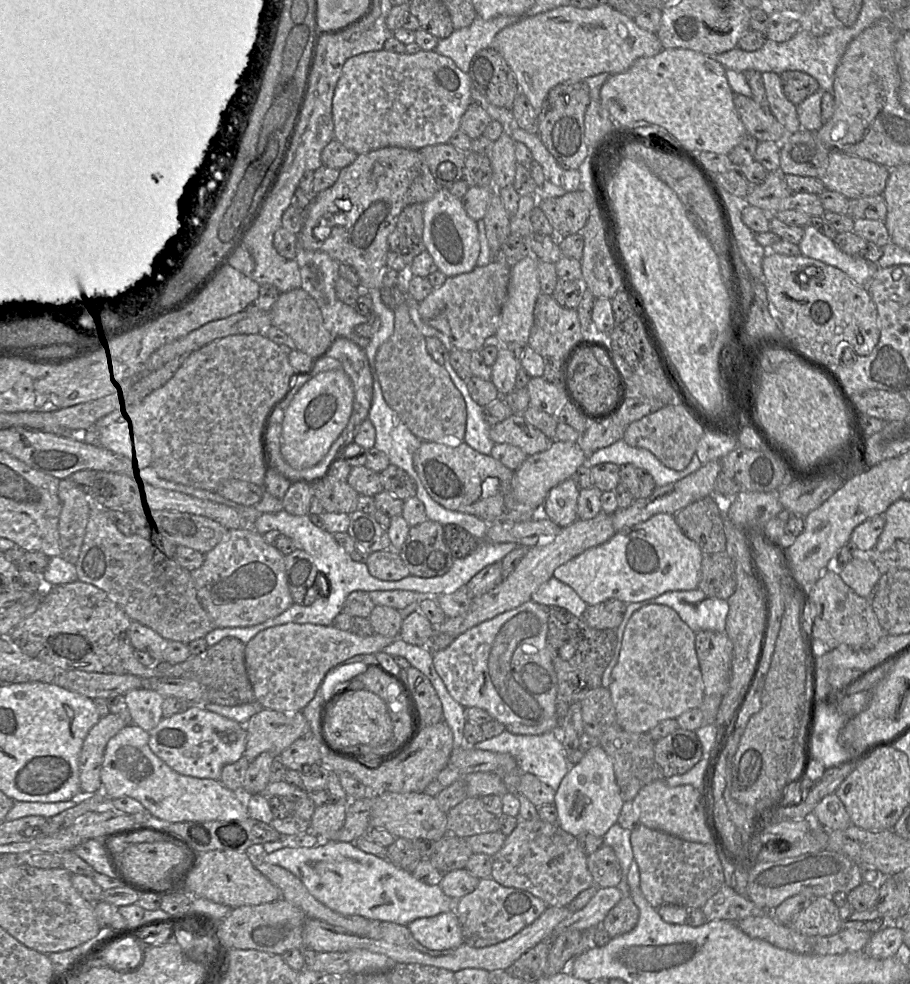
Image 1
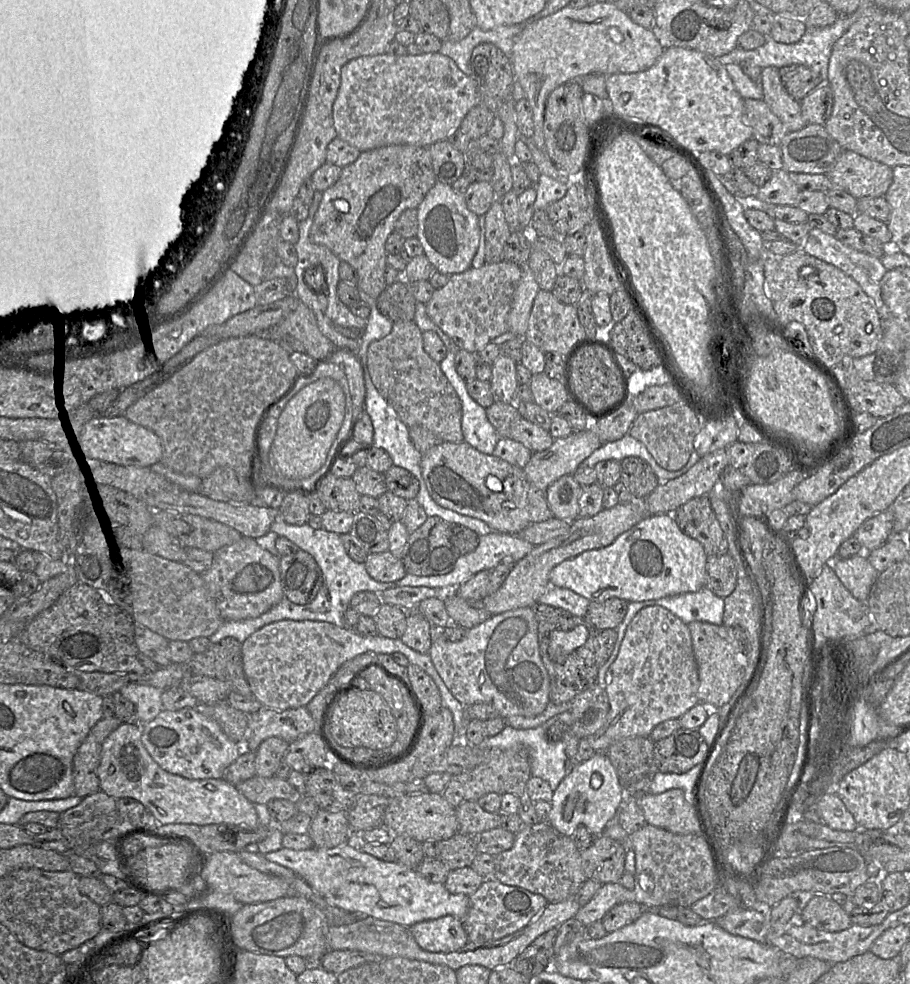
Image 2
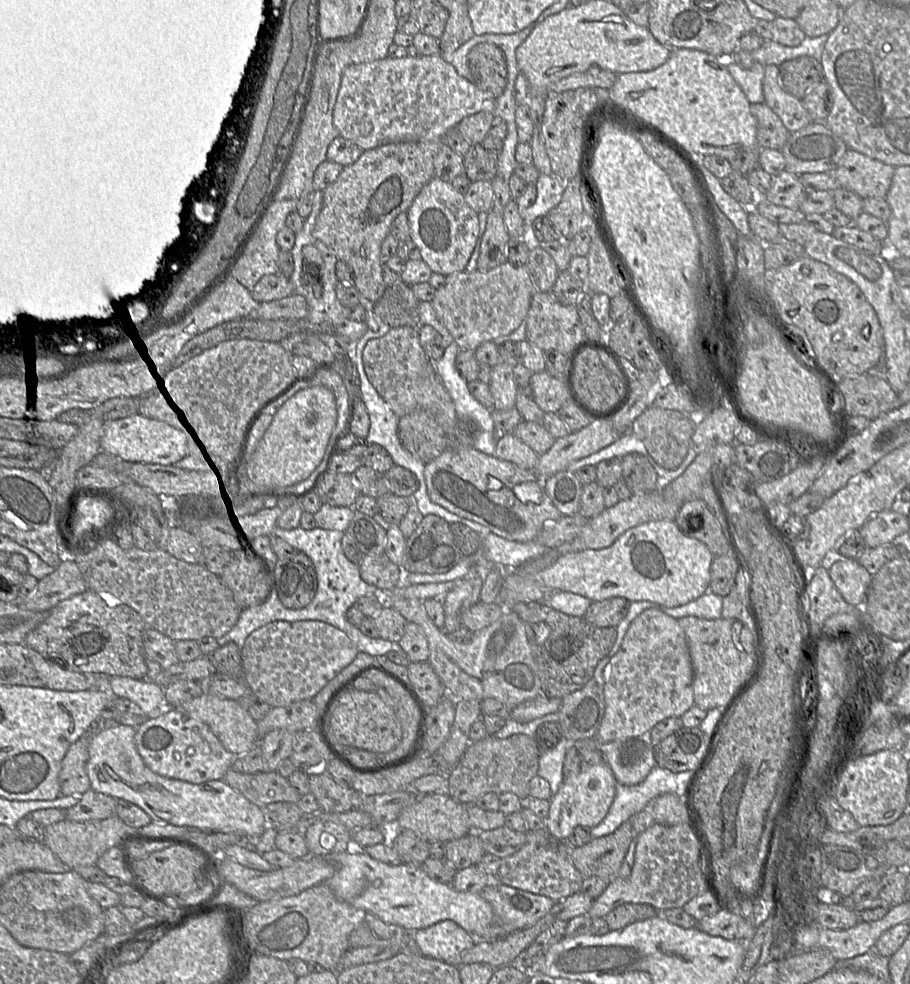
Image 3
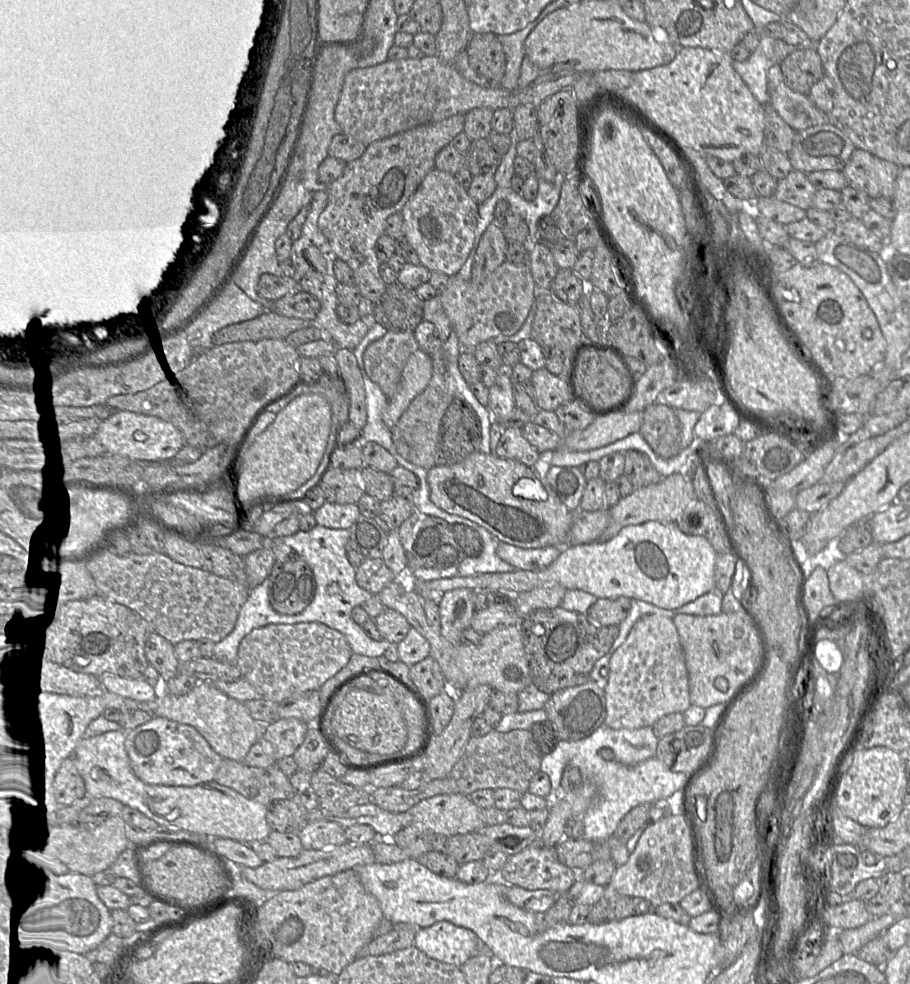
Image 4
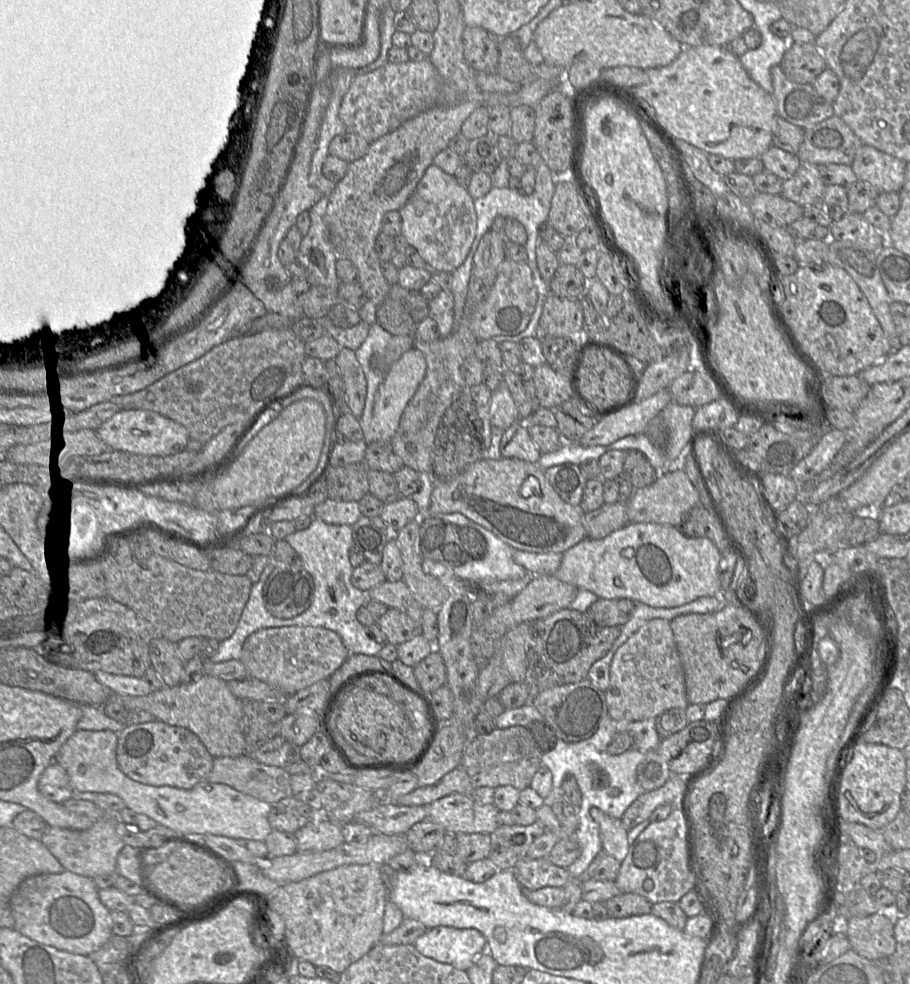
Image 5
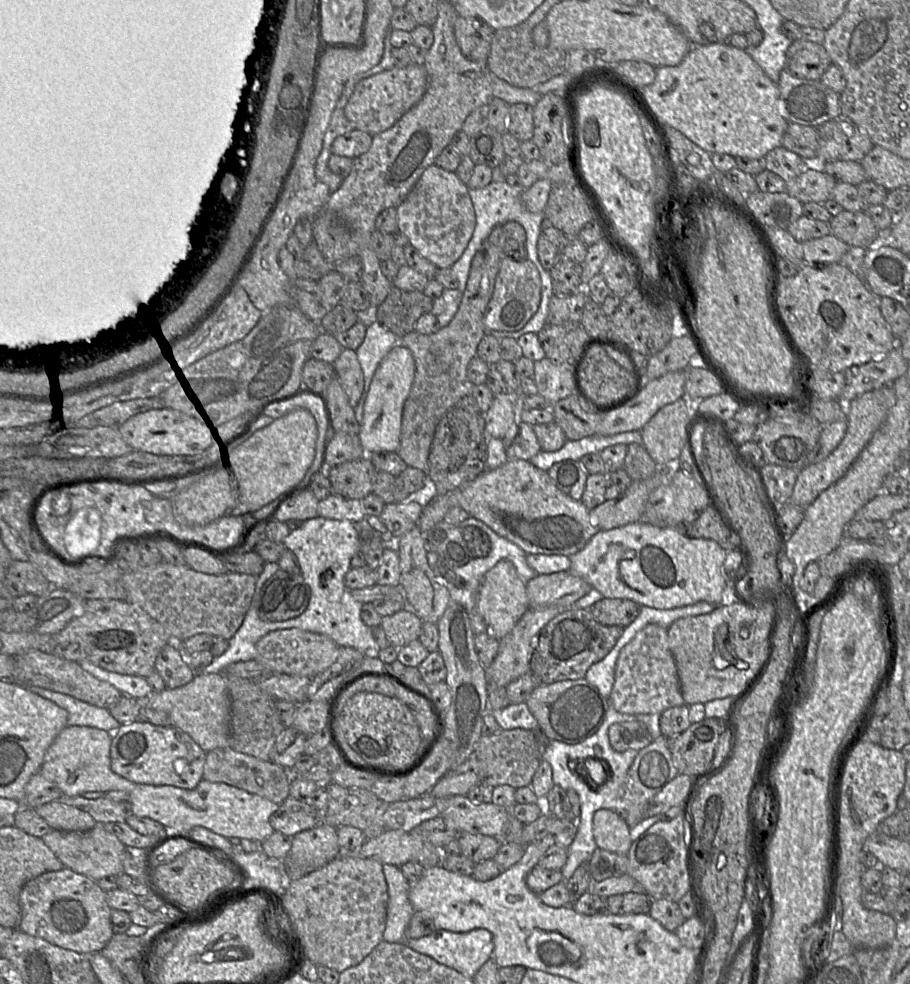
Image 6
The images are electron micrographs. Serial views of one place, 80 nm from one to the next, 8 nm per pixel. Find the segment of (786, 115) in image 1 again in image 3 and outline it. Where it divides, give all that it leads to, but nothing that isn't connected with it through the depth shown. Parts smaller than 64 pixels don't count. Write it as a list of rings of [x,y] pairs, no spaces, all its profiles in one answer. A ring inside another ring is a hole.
[[[765,66],[763,95],[764,103],[779,116],[790,132],[795,132],[814,122],[801,99],[794,97],[782,87],[779,66]]]

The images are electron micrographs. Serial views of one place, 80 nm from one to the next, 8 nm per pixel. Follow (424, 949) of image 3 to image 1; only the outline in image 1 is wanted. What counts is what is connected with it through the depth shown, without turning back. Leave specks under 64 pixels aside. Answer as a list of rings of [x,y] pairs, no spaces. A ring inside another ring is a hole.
[[[454,910],[434,917],[416,919],[407,927],[413,937],[429,950],[443,951],[464,943],[459,919]]]

